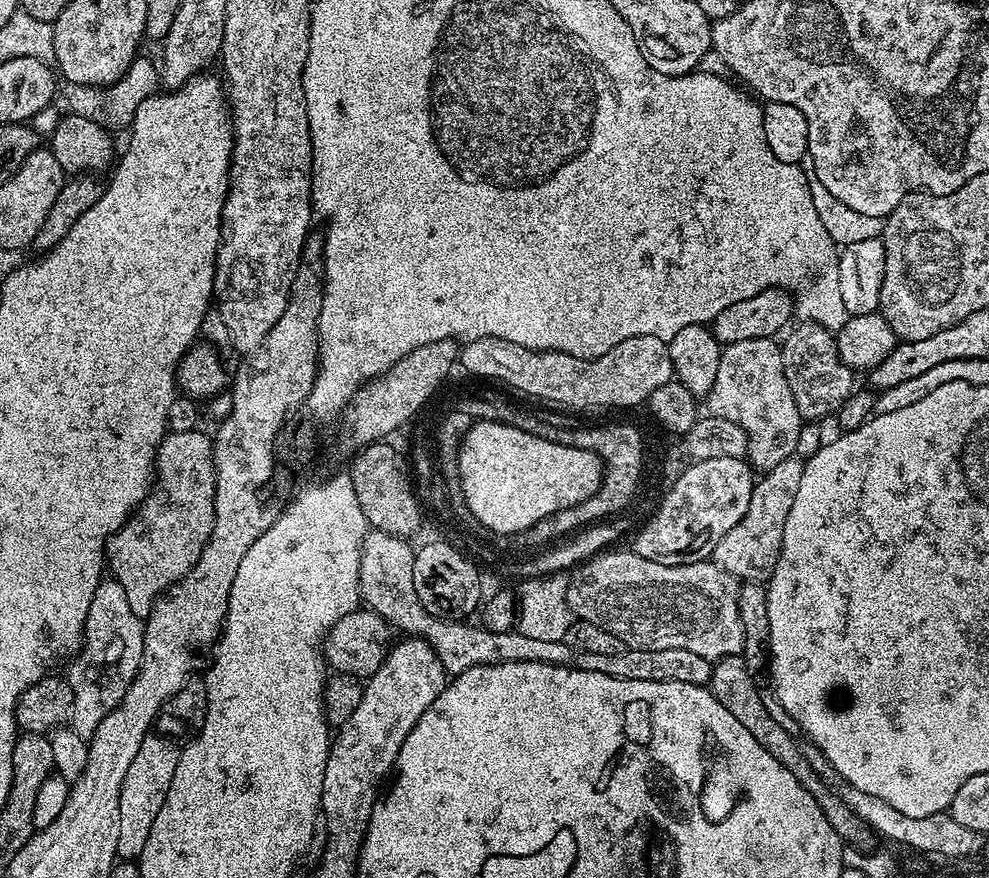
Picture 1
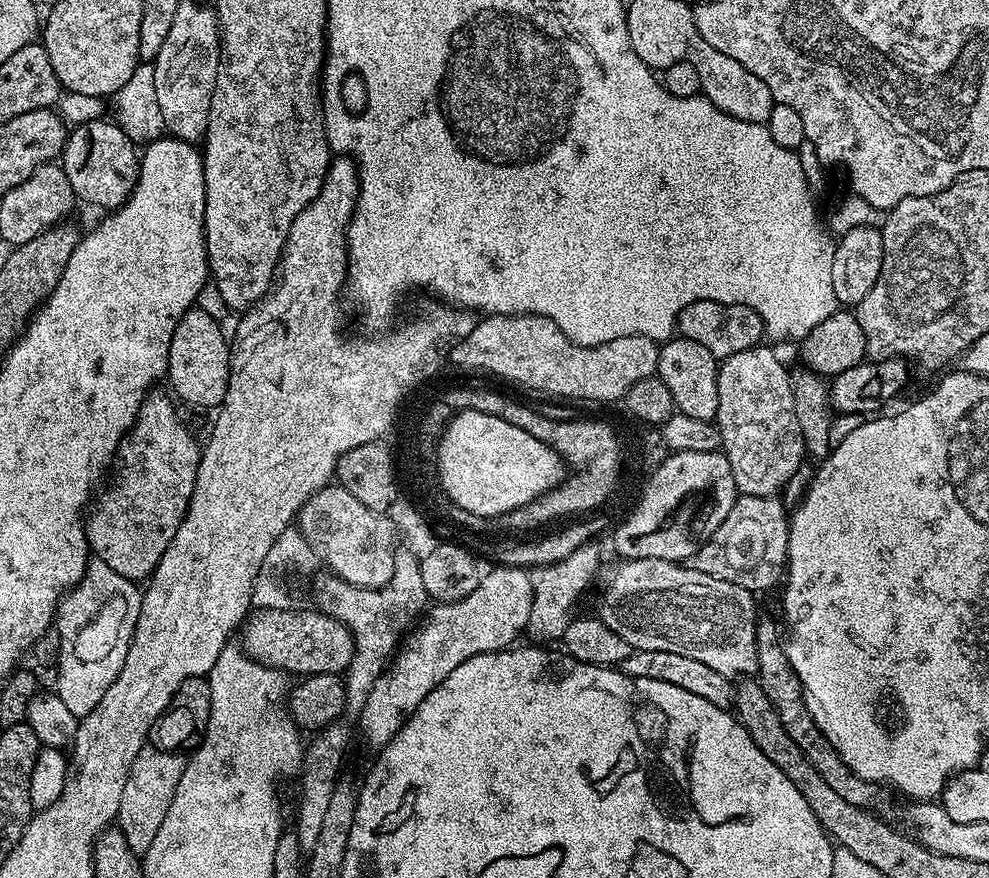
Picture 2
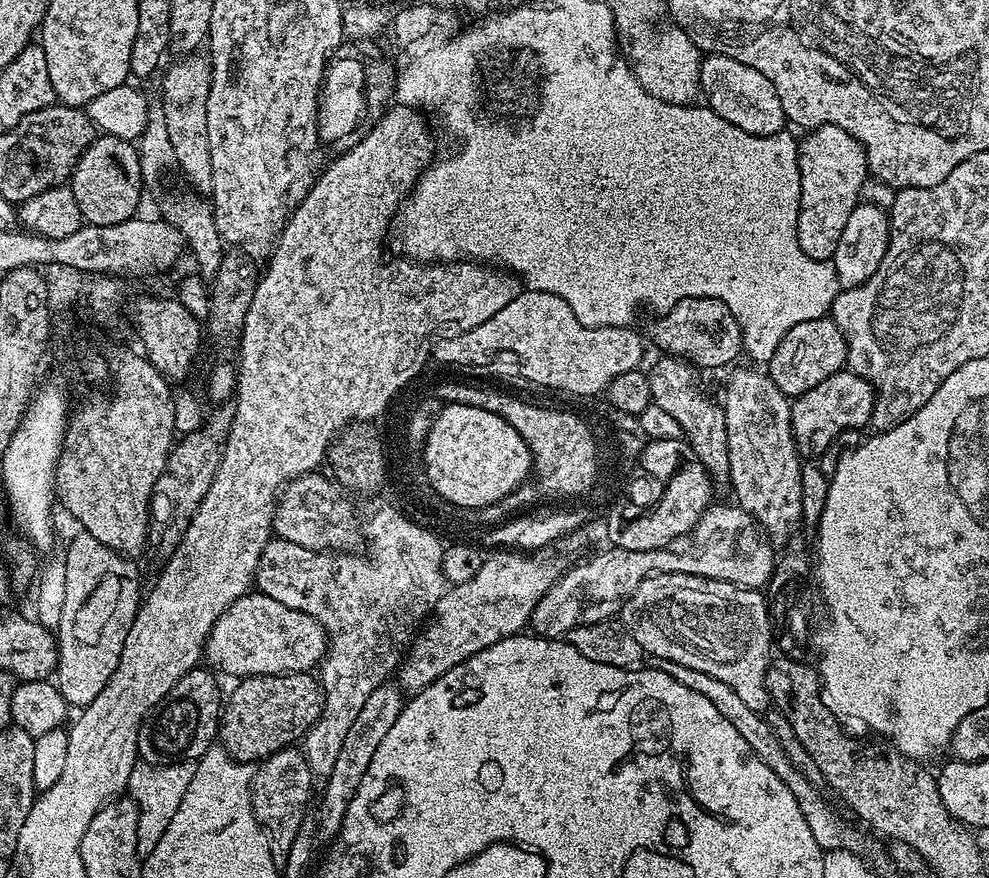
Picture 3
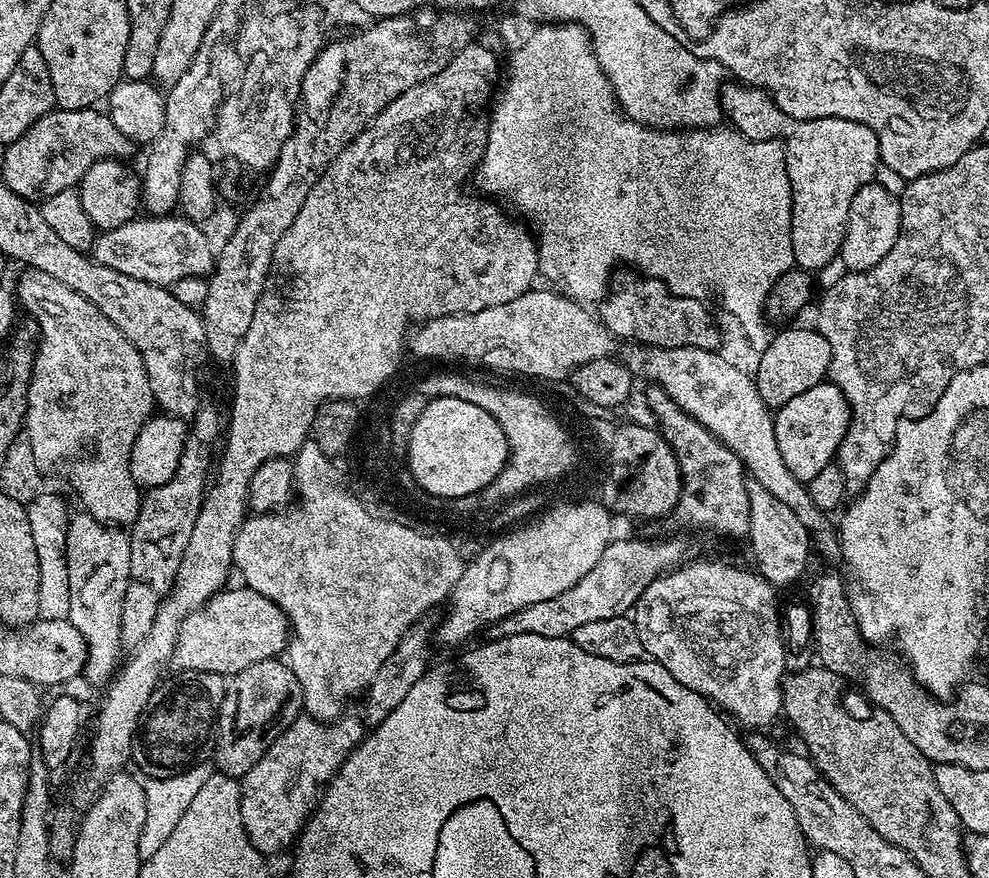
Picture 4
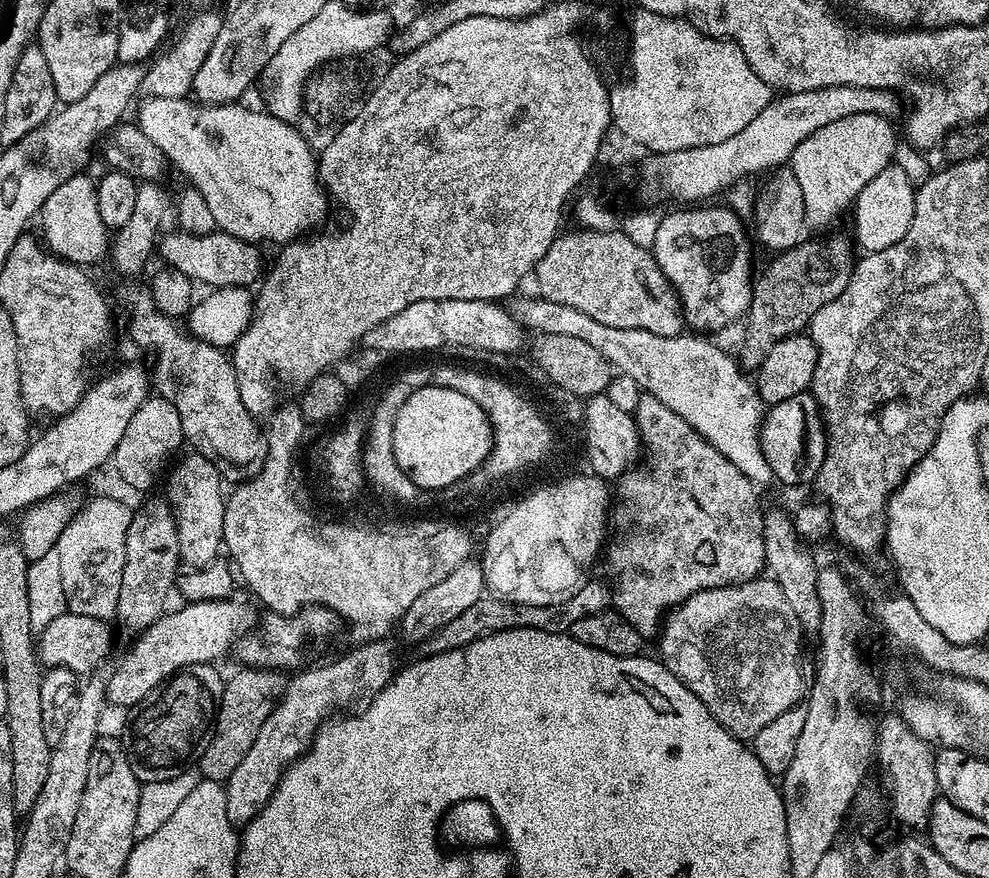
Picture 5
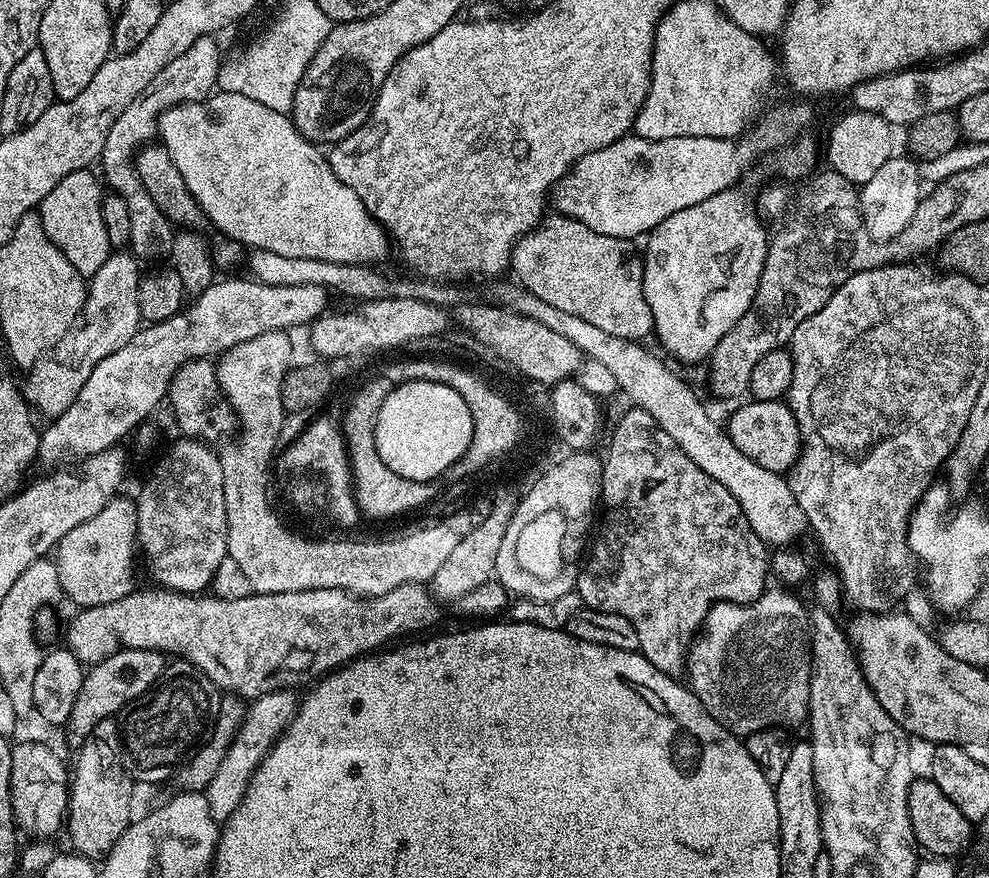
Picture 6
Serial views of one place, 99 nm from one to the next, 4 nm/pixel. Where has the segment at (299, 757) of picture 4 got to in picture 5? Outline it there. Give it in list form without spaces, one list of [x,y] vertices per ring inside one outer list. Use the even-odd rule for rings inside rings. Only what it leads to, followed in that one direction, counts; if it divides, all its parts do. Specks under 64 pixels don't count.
[[[392,638],[372,640],[369,644],[359,644],[352,648],[345,656],[338,657],[330,664],[324,664],[321,668],[305,667],[289,679],[288,687],[283,689],[276,707],[266,722],[262,722],[262,730],[258,730],[254,746],[250,746],[246,758],[238,762],[234,774],[230,774],[224,784],[226,818],[230,818],[232,825],[246,825],[260,813],[284,777],[284,771],[307,752],[312,737],[325,719],[340,710],[335,708],[359,696],[374,697],[388,685],[398,668],[396,644]]]

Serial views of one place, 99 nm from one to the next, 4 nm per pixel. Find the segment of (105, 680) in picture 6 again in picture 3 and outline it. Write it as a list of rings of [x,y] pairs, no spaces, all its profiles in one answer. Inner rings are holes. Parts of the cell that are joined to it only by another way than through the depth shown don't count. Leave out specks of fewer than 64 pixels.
[[[249,590],[245,596],[235,600],[218,622],[214,622],[208,641],[204,643],[207,663],[213,669],[221,668],[226,675],[235,678],[311,673],[327,650],[328,635],[318,621],[302,614],[302,610],[282,606],[282,602],[259,590]]]

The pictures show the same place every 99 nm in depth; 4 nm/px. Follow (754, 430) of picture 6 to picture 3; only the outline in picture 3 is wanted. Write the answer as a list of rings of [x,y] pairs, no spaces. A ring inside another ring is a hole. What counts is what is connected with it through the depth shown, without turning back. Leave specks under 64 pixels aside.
[[[841,370],[830,374],[826,382],[818,382],[814,390],[792,400],[792,433],[801,457],[819,458],[828,447],[835,445],[843,432],[864,428],[874,416],[876,391],[858,374]]]

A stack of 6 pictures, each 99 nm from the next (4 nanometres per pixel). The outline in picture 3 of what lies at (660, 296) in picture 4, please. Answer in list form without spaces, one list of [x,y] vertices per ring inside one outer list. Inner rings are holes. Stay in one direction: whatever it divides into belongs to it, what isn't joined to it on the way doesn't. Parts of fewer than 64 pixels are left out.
[[[686,298],[653,320],[656,321],[652,324],[652,340],[661,348],[661,353],[683,356],[701,369],[727,369],[735,365],[739,361],[736,359],[742,356],[744,343],[738,322],[734,314],[730,314],[728,307],[718,302],[718,298]]]

